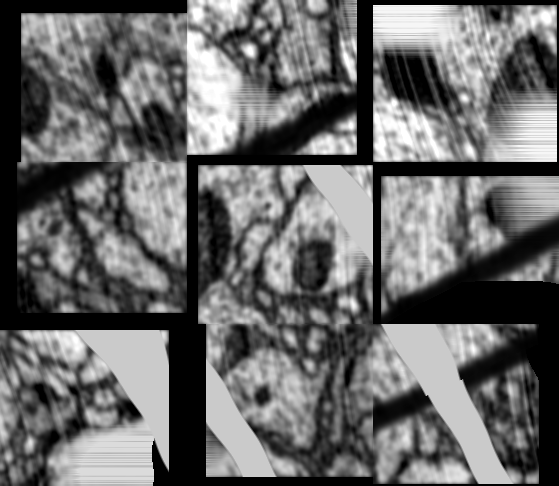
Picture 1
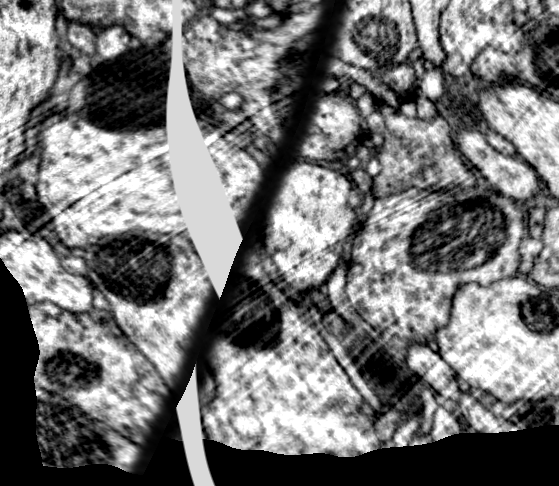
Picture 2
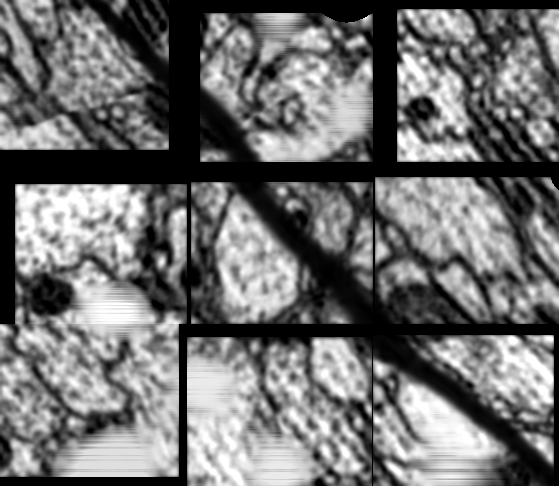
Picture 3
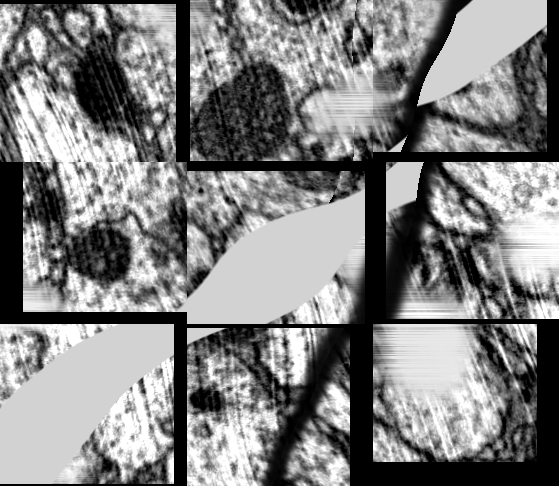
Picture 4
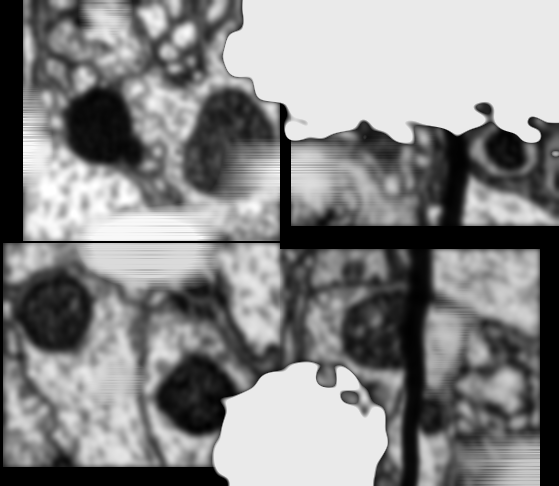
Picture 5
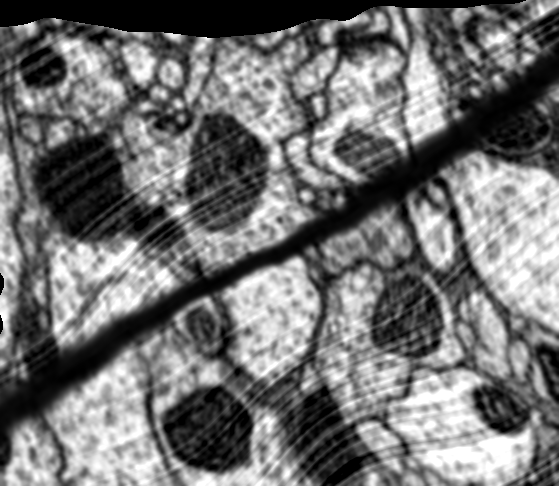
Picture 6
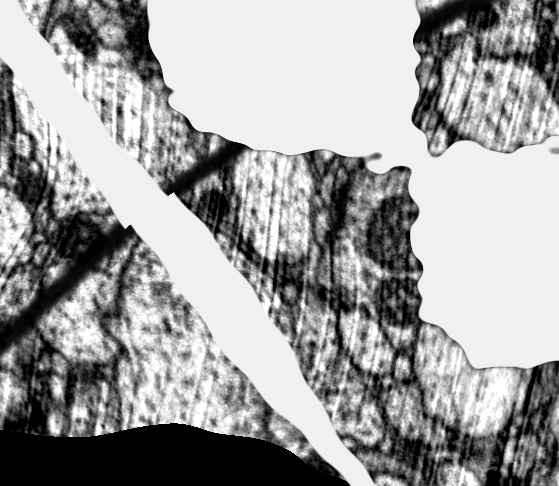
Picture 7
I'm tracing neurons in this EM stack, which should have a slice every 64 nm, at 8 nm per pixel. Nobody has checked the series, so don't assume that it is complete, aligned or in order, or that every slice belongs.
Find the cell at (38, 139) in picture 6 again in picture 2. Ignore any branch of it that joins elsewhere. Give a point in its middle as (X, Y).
(79, 35)

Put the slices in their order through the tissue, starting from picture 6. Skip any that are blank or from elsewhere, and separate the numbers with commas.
6, 2, 5, 1, 4, 7, 3

